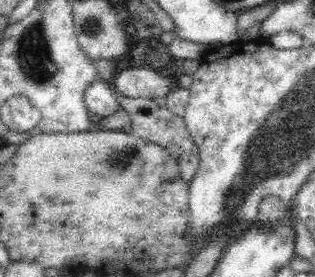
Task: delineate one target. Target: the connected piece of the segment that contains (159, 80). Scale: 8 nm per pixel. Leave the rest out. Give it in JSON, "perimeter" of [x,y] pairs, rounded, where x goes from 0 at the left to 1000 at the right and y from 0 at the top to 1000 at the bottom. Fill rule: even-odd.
{"perimeter":[[[410,238],[365,271],[359,329],[413,354],[527,350],[559,318],[562,274],[524,274],[502,245]]]}

